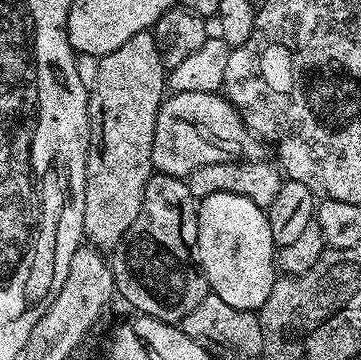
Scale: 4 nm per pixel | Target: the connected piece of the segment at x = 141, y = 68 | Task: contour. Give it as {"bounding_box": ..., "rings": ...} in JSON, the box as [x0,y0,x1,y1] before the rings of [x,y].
{"bounding_box":[82,29,168,253],"rings":[[[147,29],[136,33],[136,37],[128,37],[120,49],[112,49],[112,53],[101,56],[98,60],[96,69],[96,81],[88,89],[90,97],[90,144],[86,150],[86,176],[84,177],[84,229],[82,234],[85,242],[94,247],[97,251],[103,253],[113,252],[116,245],[128,233],[128,225],[136,221],[136,213],[140,213],[140,205],[144,201],[144,185],[148,185],[150,176],[154,171],[154,162],[152,161],[152,137],[154,136],[154,125],[156,123],[156,113],[160,109],[162,100],[168,91],[168,69],[162,63],[160,53],[156,49],[153,30]]]}

